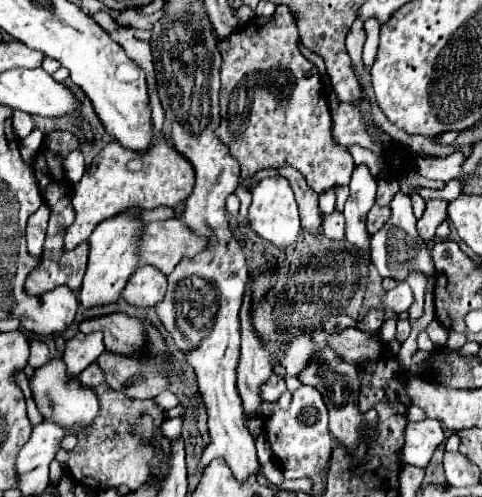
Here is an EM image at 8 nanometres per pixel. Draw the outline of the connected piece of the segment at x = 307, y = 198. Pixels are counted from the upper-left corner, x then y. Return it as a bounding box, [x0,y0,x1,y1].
[279,167,321,233]

